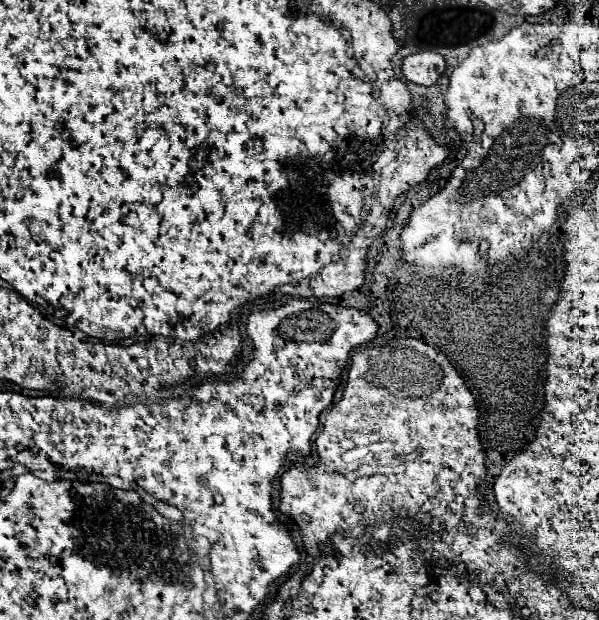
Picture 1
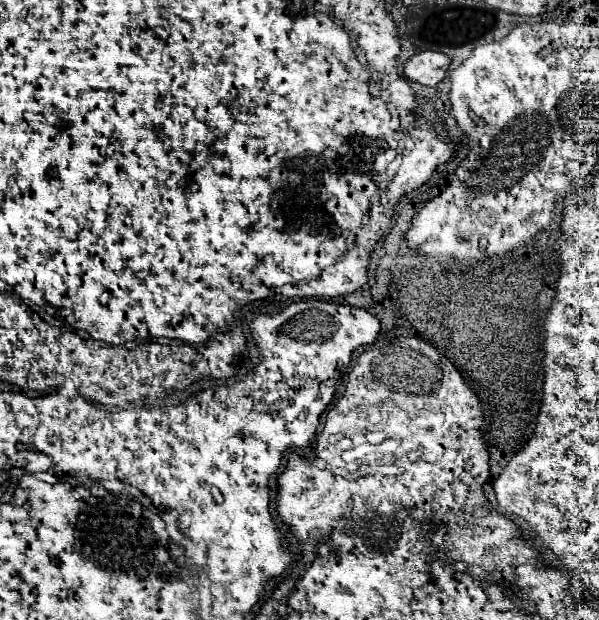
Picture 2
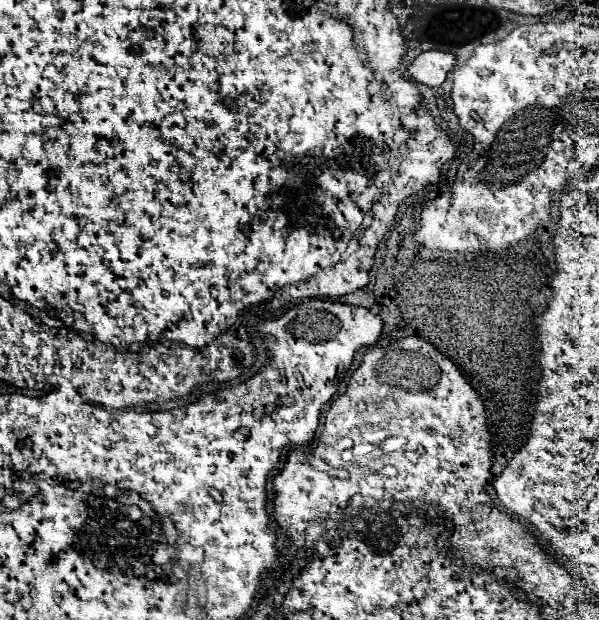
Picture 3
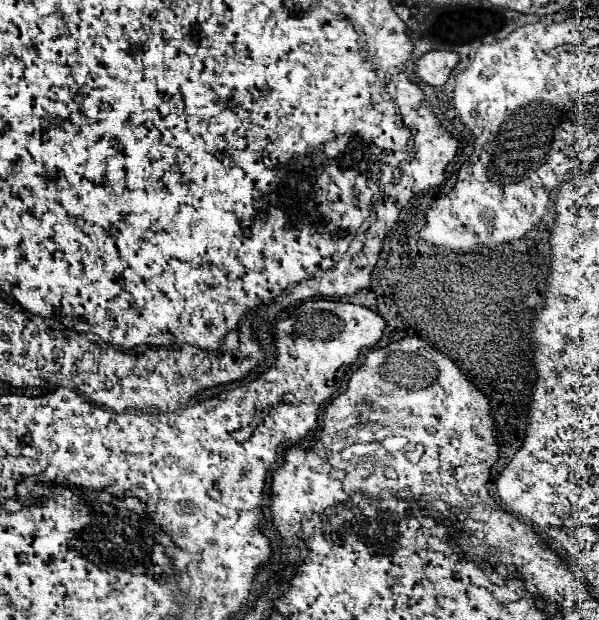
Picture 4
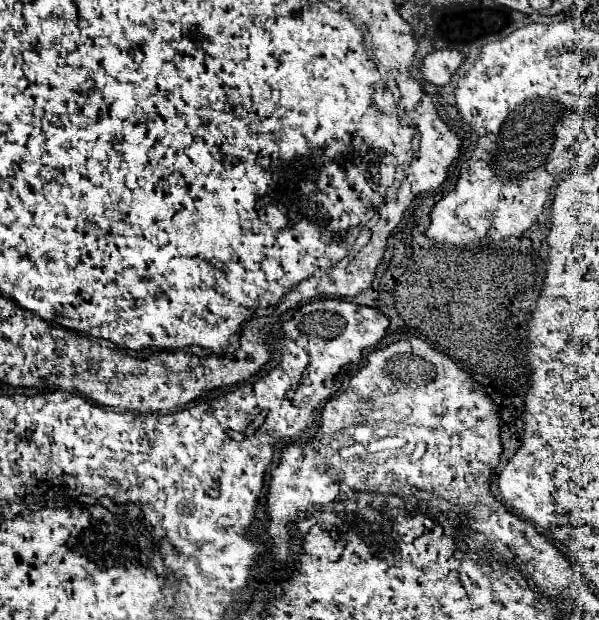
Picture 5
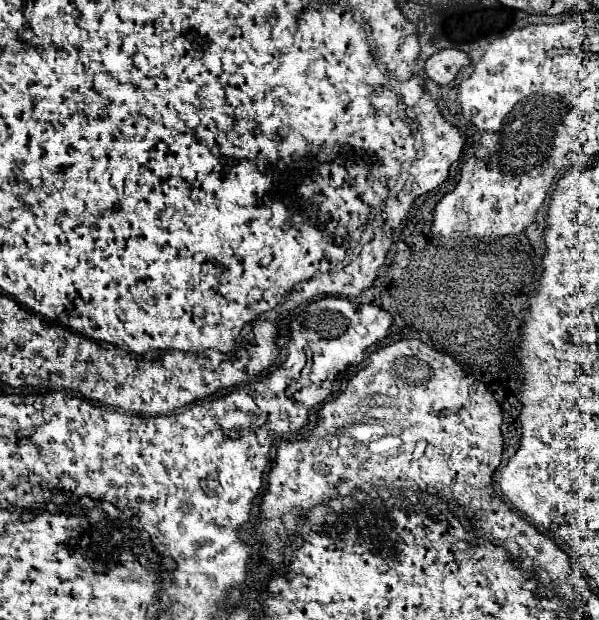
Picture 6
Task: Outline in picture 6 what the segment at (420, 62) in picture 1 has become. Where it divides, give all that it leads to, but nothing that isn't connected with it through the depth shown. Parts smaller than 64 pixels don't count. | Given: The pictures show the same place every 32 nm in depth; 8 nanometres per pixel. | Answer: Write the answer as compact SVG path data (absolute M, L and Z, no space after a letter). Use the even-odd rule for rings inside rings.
M442 50L428 58L426 72L436 84L448 84L452 82L458 72L470 64L470 56L462 50Z

